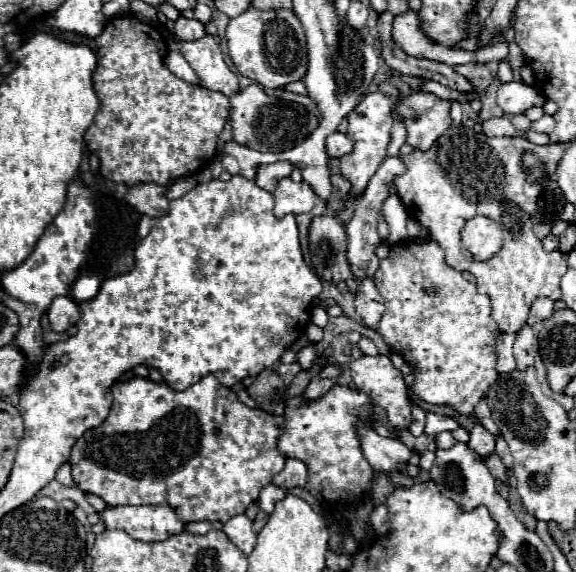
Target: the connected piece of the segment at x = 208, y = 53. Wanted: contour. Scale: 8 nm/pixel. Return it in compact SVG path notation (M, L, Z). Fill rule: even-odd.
M206 34L200 40L184 42L184 40L170 40L168 50L178 50L186 62L196 72L200 86L212 92L222 92L224 96L236 94L238 88L238 76L226 66L224 54L220 44L214 40L214 36Z

